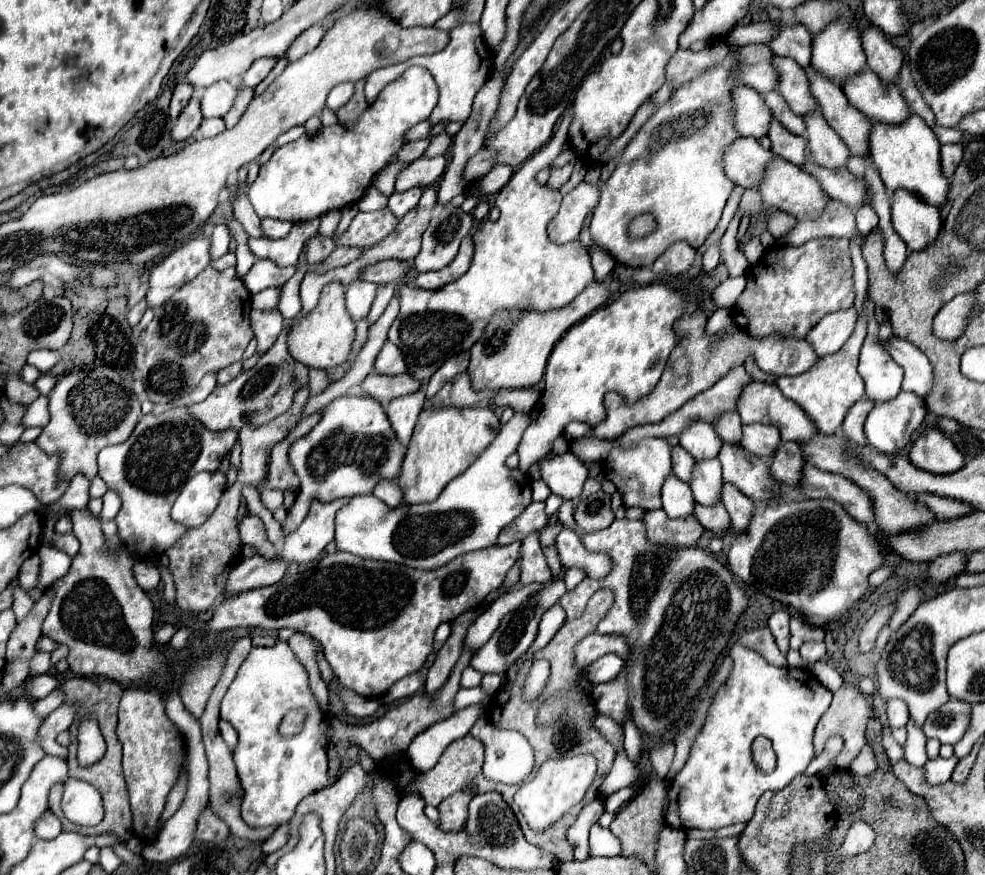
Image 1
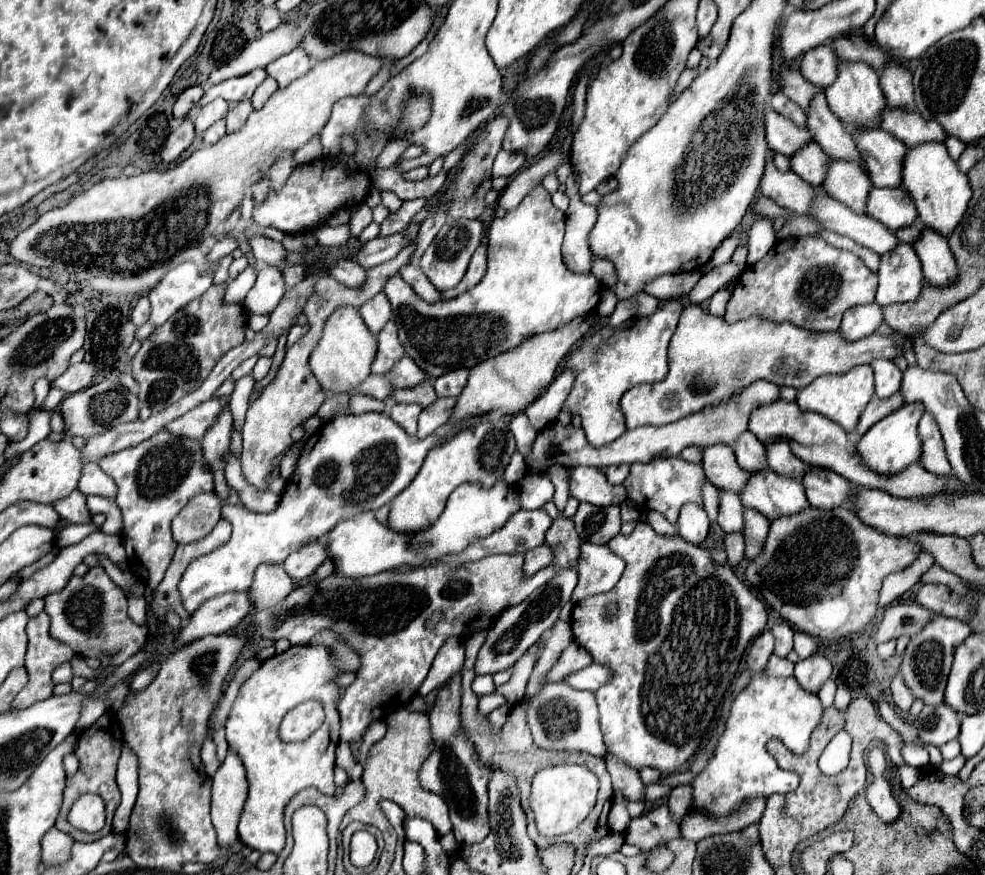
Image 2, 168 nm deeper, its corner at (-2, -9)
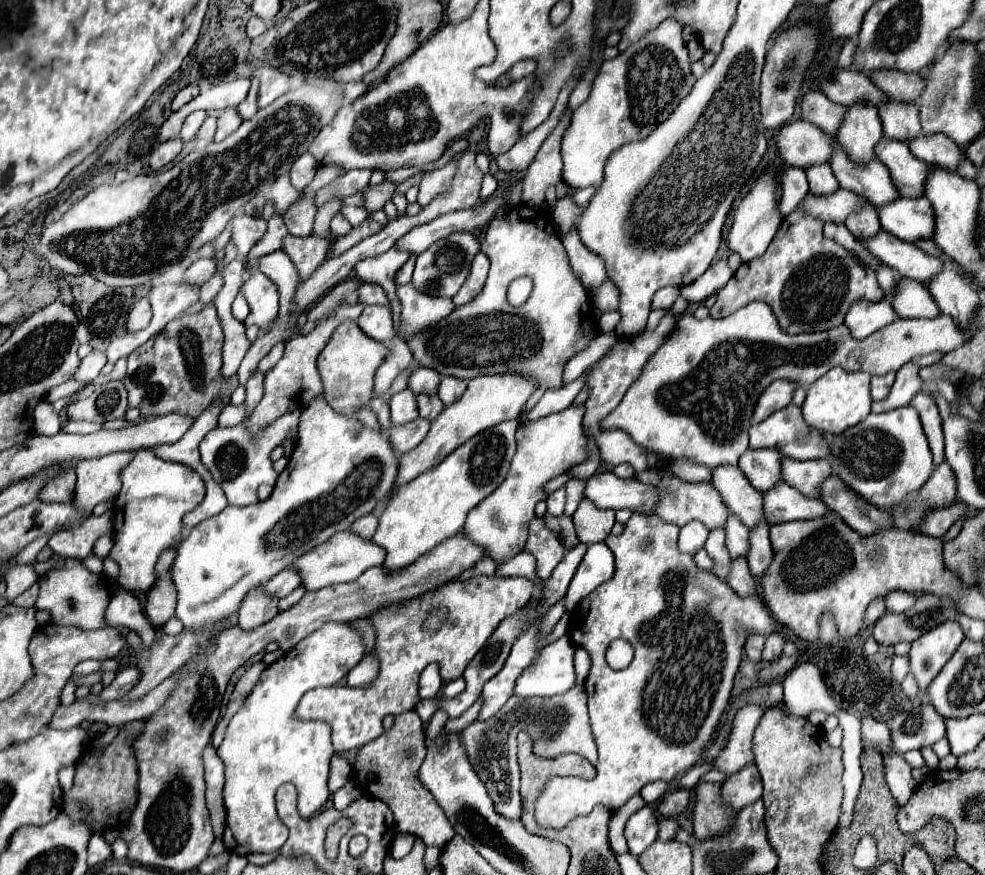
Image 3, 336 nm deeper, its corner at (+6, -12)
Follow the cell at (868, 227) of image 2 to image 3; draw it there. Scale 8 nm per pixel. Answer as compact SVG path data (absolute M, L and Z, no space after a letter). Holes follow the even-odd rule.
M884 230L876 232L870 238L858 240L870 254L874 254L882 264L896 270L900 276L926 282L930 276L944 268L940 260L934 260L934 256L926 256L920 248L914 248L914 244L898 240L896 236L890 236Z

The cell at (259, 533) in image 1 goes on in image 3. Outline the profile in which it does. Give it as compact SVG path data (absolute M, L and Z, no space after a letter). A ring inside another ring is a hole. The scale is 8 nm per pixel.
M252 588L238 610L238 626L240 628L256 628L266 620L272 620L278 614L278 598L266 594L264 588Z

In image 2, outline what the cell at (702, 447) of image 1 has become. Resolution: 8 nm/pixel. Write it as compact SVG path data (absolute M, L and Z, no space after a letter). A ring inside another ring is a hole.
M722 443L704 449L702 467L708 481L722 491L740 493L750 479L750 475L744 469L740 469L740 465L736 463L734 451Z

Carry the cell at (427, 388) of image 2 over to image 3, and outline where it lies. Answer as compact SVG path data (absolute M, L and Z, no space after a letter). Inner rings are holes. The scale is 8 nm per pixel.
M428 394L418 396L418 410L422 418L430 416L430 420L434 420L442 412L442 408L444 404L438 400L438 396L428 396Z

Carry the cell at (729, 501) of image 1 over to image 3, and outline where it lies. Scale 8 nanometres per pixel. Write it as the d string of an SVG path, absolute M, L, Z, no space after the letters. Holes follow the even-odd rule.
M764 522L756 524L756 528L750 530L750 540L748 542L750 542L750 550L746 554L746 560L748 560L752 576L758 578L770 566L770 560L772 560L768 524L764 524Z

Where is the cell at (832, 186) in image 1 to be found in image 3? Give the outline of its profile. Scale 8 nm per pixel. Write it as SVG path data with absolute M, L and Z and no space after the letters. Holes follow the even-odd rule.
M896 198L878 208L878 220L882 230L898 236L900 240L914 242L920 238L932 238L934 220L930 202L920 198Z

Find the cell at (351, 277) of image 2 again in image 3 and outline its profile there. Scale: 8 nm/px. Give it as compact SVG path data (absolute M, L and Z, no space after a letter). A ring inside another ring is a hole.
M362 282L358 284L358 298L362 304L386 304L386 296L382 292L382 288L378 288L378 284L370 284L370 282Z

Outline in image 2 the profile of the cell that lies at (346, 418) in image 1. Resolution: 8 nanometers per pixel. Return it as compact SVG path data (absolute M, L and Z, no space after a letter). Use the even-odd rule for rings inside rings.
M386 413L338 415L326 421L302 447L298 469L286 481L282 499L274 513L254 513L240 509L240 503L222 507L222 519L232 523L232 537L226 545L208 555L194 559L178 585L184 609L192 615L204 601L230 593L246 591L252 585L254 571L260 563L282 565L286 557L302 545L328 535L338 521L350 519L364 511L376 511L390 503L420 471L428 451L450 431L442 425L426 439L410 437Z

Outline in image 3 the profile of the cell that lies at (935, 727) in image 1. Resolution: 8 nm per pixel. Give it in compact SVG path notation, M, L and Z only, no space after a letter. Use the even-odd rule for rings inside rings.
M922 704L912 712L894 714L888 720L894 750L898 754L932 746L946 736L946 722L932 704Z

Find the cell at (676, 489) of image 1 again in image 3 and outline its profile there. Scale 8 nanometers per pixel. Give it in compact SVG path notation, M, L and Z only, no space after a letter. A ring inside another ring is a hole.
M688 522L686 526L680 528L680 538L678 538L678 548L686 554L696 554L708 536L708 528L702 522Z

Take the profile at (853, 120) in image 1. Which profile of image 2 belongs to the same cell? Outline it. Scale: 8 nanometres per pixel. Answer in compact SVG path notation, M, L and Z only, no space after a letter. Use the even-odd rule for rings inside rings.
M852 129L874 187L902 187L902 161L908 147L884 129Z

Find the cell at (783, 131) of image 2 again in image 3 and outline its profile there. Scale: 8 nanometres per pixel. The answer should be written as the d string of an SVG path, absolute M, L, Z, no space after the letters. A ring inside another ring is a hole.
M796 120L778 130L776 146L780 158L798 168L828 162L832 152L832 138L806 120Z

